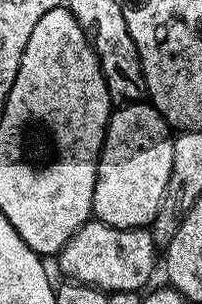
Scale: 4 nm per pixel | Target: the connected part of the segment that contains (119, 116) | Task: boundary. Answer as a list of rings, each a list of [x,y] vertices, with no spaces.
[[[152,103],[123,104],[110,115],[109,125],[105,127],[105,140],[101,143],[101,155],[97,158],[97,181],[93,195],[93,216],[96,219],[116,228],[152,225],[159,202],[163,202],[163,190],[167,190],[167,178],[171,178],[173,137],[169,124]]]

